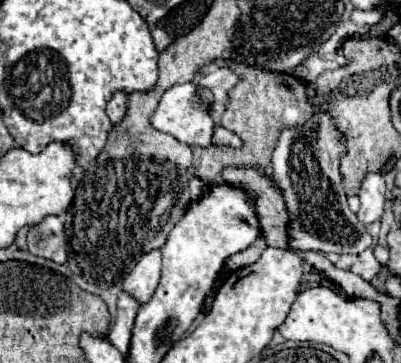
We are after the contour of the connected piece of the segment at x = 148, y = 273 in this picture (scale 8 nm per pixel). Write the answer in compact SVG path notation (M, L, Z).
M154 249L152 253L146 253L136 263L136 267L124 277L122 289L130 293L138 303L146 303L154 295L154 289L160 281L160 271L162 271L160 251Z

